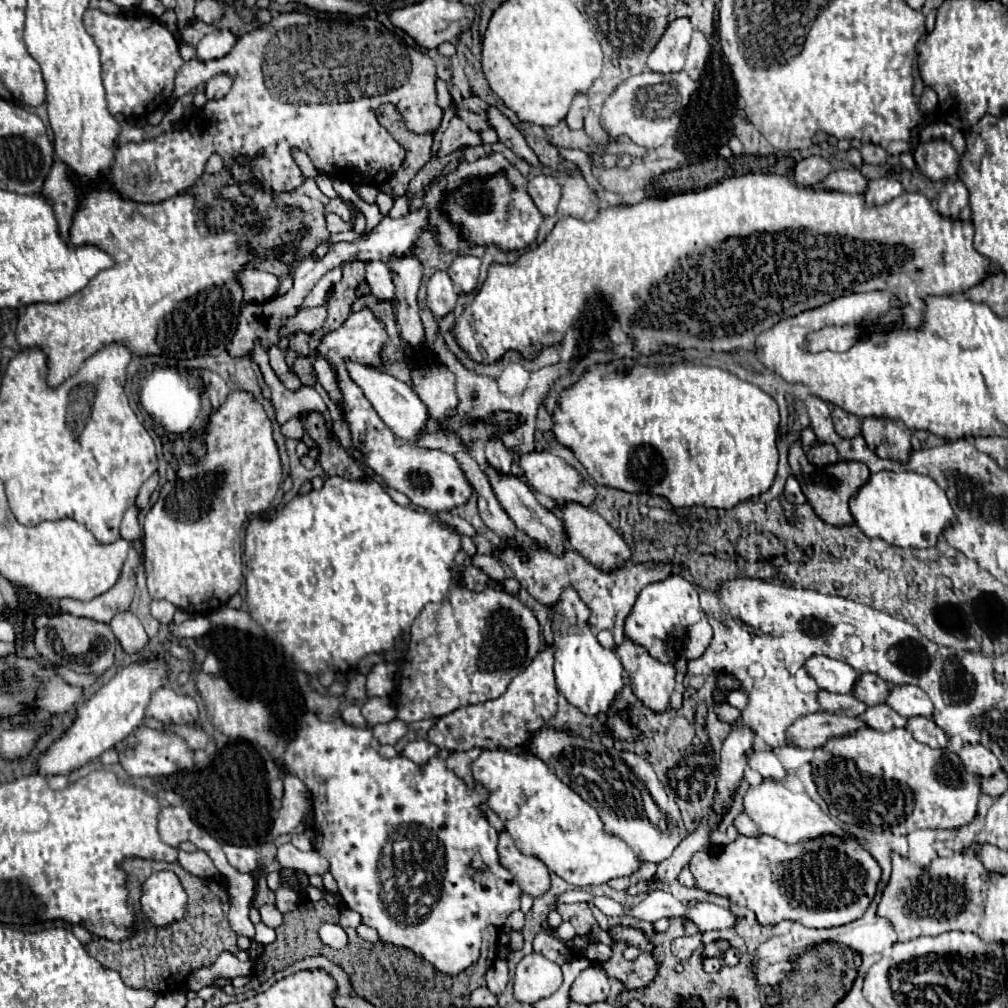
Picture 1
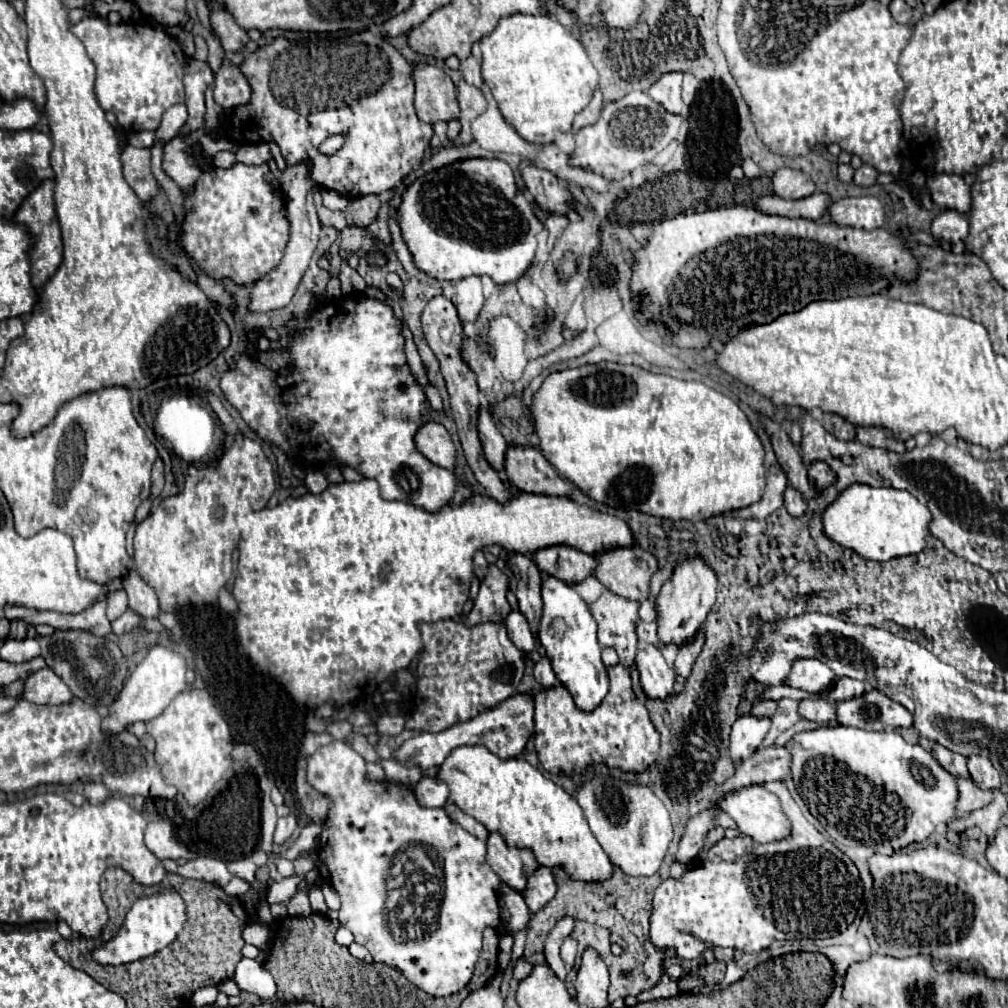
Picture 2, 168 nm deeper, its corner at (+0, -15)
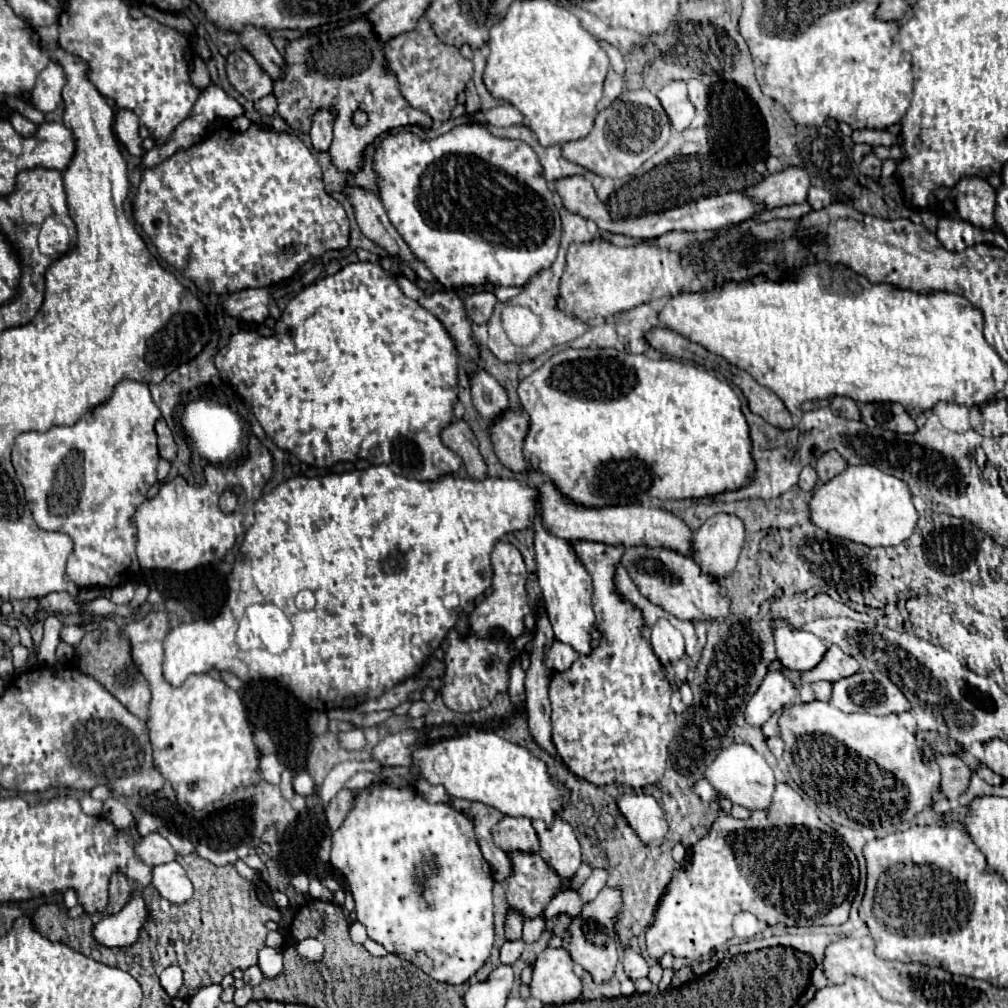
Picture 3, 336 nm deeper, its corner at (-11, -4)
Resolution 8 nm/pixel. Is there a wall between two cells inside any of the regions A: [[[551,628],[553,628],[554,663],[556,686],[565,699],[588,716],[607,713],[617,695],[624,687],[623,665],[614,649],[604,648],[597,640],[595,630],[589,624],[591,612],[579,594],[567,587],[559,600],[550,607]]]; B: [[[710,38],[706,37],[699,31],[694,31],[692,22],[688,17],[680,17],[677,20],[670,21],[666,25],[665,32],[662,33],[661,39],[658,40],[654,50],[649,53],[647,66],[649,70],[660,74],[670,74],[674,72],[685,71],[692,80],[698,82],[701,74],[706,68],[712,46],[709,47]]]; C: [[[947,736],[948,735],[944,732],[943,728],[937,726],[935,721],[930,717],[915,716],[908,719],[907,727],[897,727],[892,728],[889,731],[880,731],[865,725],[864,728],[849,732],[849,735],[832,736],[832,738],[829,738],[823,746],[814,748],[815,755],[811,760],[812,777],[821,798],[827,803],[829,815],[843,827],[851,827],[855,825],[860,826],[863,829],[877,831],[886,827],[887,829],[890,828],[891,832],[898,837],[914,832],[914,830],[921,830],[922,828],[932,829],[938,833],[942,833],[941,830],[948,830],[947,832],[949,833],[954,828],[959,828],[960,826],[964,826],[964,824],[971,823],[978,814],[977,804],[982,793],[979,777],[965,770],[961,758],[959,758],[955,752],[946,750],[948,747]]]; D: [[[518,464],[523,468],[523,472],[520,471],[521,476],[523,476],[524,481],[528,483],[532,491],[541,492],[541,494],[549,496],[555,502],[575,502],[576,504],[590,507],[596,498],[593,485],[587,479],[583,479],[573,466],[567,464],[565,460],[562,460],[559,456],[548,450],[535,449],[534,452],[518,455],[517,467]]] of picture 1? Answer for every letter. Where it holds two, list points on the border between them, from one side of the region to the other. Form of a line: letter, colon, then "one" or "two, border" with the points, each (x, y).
A: one
B: two, border (694, 31), (691, 34), (685, 54), (684, 70)
C: two, border (907, 727), (906, 729), (919, 741), (932, 747), (945, 749)
D: one

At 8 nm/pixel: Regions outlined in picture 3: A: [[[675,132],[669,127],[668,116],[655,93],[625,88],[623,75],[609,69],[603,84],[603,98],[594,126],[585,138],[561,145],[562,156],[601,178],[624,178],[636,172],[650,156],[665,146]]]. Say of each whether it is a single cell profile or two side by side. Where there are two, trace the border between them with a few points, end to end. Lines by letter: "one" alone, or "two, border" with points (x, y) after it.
A: two, border (624, 87), (621, 94), (610, 105), (599, 111)

